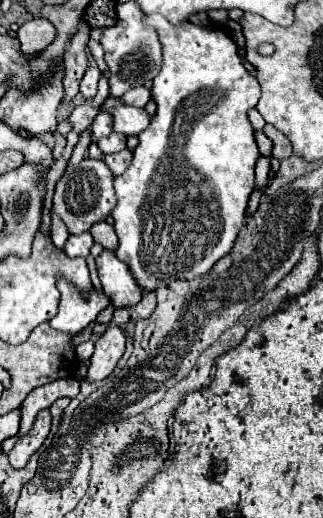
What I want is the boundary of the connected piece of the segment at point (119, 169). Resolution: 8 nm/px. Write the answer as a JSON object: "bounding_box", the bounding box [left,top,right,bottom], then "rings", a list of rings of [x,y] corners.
{"bounding_box":[104,148,132,176],"rings":[[[126,148],[126,150],[122,150],[122,152],[104,156],[104,162],[110,166],[110,170],[114,172],[114,176],[120,176],[120,174],[126,172],[126,168],[130,166],[130,162],[132,162],[132,152]]]}

